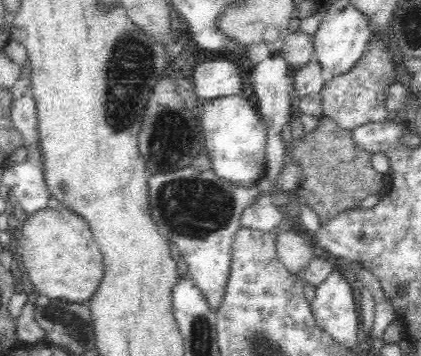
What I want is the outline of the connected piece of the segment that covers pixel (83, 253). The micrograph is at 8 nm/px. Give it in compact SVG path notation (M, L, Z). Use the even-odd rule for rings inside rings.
M42 208L24 220L22 236L16 242L20 264L32 280L32 290L52 300L86 304L98 292L104 278L104 256L90 226L80 214L68 208Z

